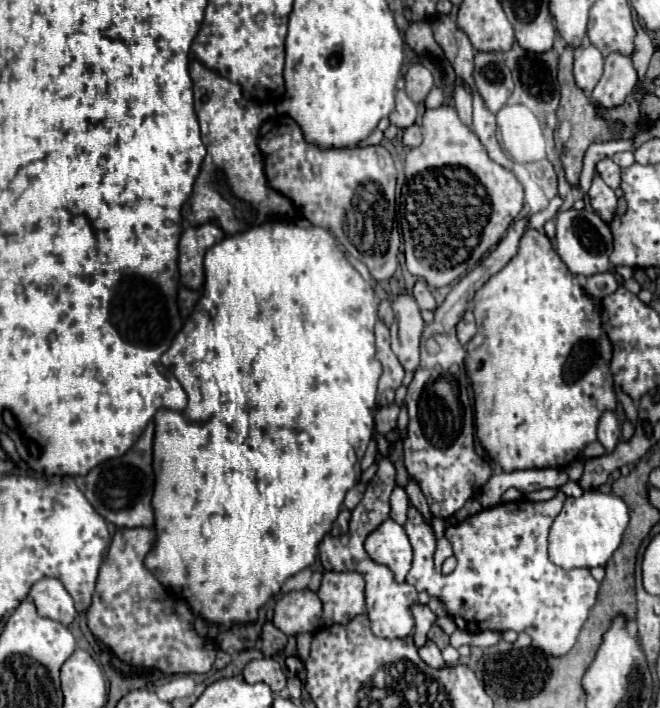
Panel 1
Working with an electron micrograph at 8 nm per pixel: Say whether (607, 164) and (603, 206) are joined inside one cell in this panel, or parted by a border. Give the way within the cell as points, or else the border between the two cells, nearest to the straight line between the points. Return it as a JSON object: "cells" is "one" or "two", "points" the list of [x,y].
{"cells":"two","points":[[595,173],[598,173],[598,176],[600,176],[600,178],[614,191]]}

